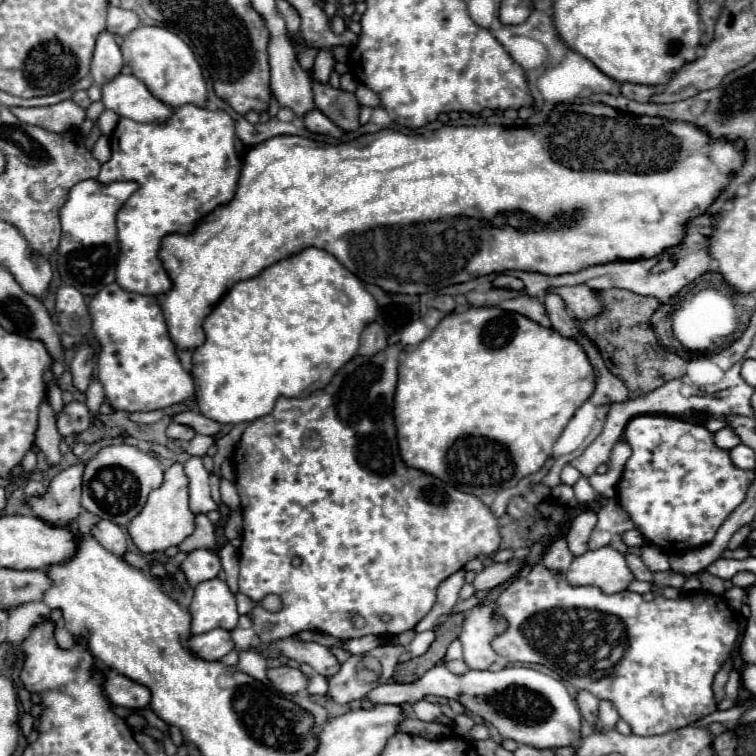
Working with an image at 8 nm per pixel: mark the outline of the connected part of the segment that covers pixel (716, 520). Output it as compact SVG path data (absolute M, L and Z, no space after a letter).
M638 415L624 431L624 439L632 447L632 455L626 461L618 483L618 501L630 513L644 539L660 547L664 553L686 553L688 549L710 543L726 517L744 501L754 481L754 471L738 469L730 461L730 453L726 449L714 447L712 437L714 435L706 427L692 425L670 415Z

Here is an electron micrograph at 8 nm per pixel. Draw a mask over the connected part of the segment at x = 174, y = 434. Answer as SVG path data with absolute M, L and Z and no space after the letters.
M170 423L168 425L168 429L166 429L166 435L170 437L170 439L176 439L176 441L190 441L196 433L194 433L194 429L190 429L188 425L180 425L180 423Z

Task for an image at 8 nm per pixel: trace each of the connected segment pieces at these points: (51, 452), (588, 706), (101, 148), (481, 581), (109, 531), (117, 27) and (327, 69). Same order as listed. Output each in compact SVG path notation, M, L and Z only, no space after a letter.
M48 399L42 403L40 407L40 419L38 419L38 431L36 431L36 447L46 455L46 461L48 465L56 465L60 463L62 459L62 453L58 449L62 441L62 435L58 433L58 427L56 427L56 417L54 417L54 411L48 403Z
M578 691L576 695L576 705L582 713L582 717L588 721L588 723L594 723L596 721L596 707L598 707L598 699L588 693L588 691Z
M100 137L98 141L96 141L96 145L94 145L94 149L92 149L92 155L100 161L100 163L106 163L106 161L110 161L110 141L108 141L108 137Z
M510 559L506 563L494 563L490 567L486 567L482 573L476 575L474 579L474 587L476 591L484 591L484 589L494 589L500 583L508 581L512 575L516 575L522 565L526 563L526 559Z
M102 519L96 525L92 525L90 533L110 553L114 553L114 555L124 555L126 553L126 535L116 523Z
M110 7L108 9L108 23L106 23L106 31L112 35L126 35L132 29L136 29L140 25L140 19L134 11L126 11L120 7Z
M320 49L318 57L316 57L316 63L314 63L314 71L312 71L312 81L318 81L318 83L326 85L332 71L334 71L332 53L328 49Z

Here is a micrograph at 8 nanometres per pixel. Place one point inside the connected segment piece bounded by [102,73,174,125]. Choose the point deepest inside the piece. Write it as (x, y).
(126, 95)

